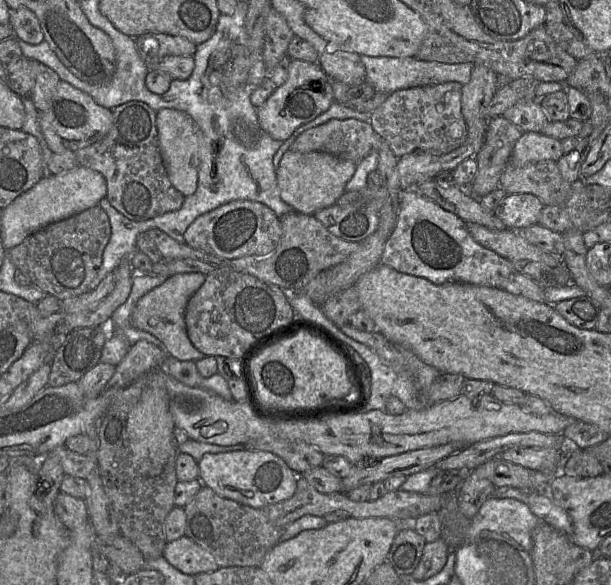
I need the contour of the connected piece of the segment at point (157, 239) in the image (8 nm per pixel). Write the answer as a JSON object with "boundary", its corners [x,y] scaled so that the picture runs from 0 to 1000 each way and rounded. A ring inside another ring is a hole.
{"boundary":[[[250,390],[239,397],[254,415],[265,436],[265,443],[322,443],[357,456],[376,444],[365,444],[345,434],[313,424],[303,415],[293,415],[267,395]]]}

